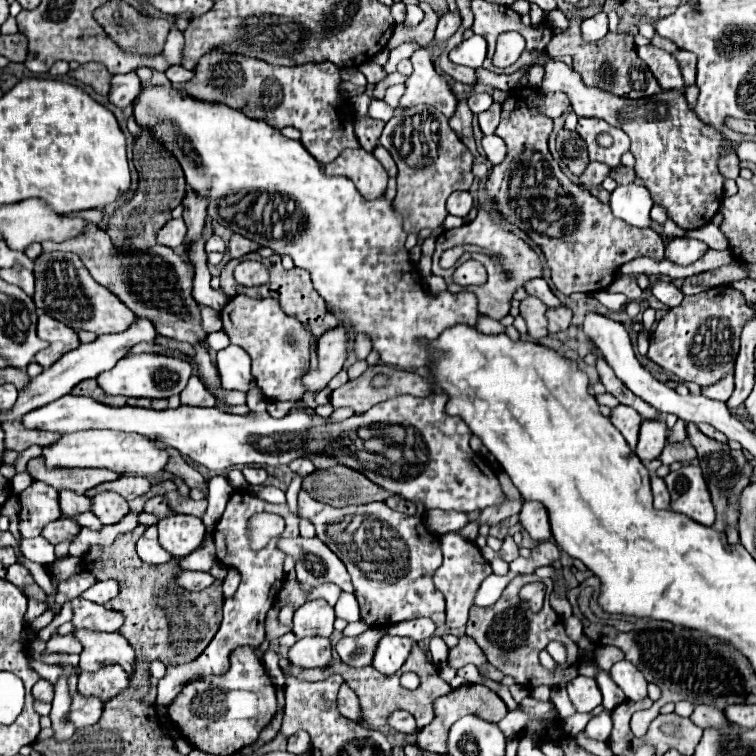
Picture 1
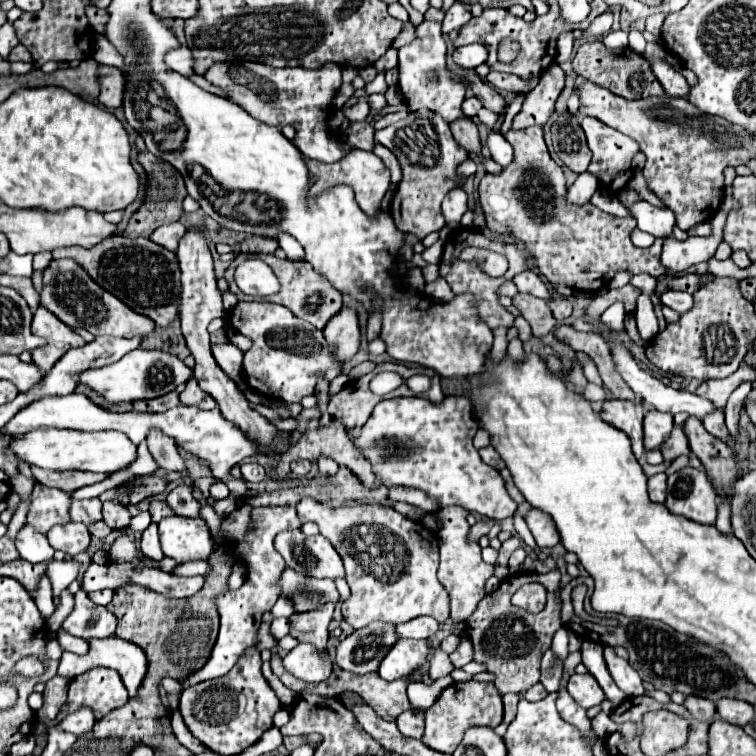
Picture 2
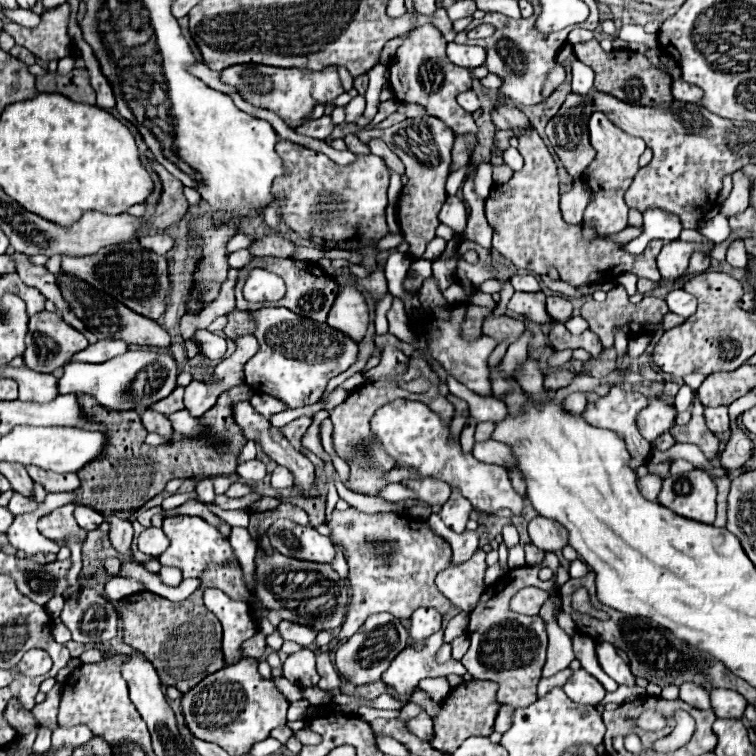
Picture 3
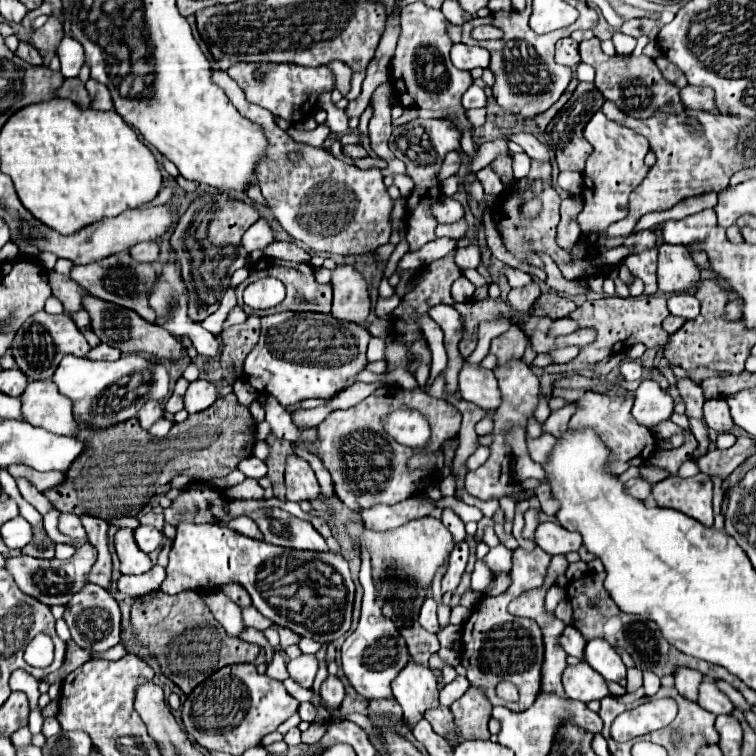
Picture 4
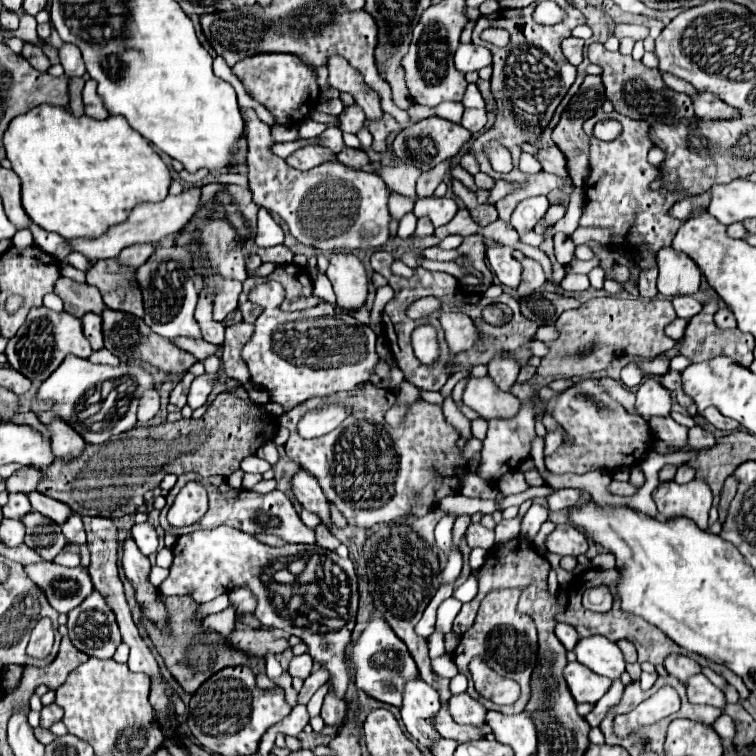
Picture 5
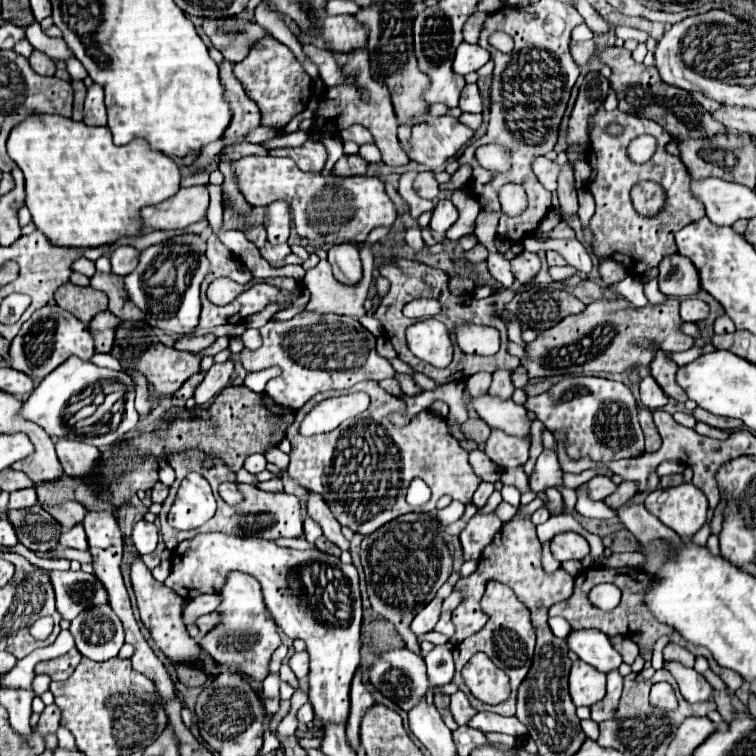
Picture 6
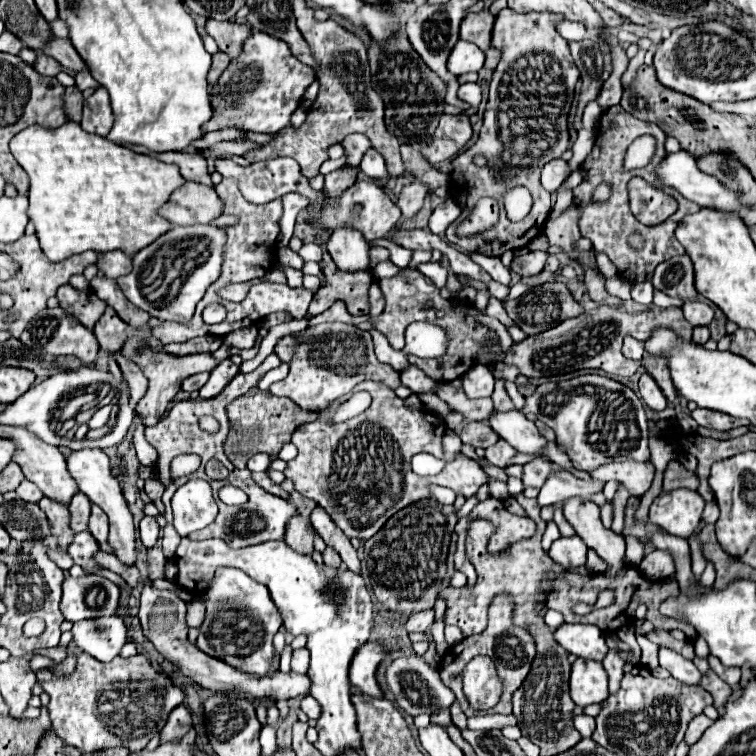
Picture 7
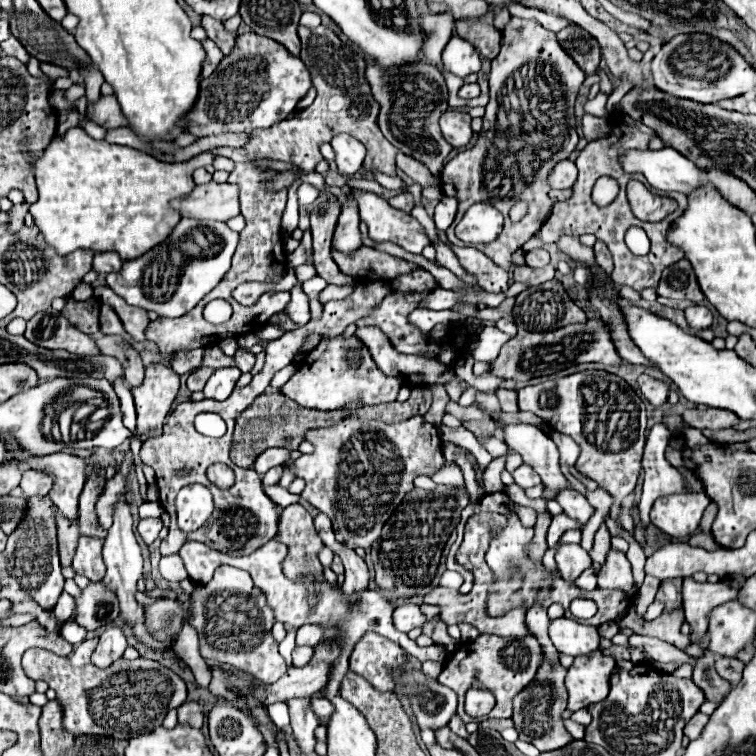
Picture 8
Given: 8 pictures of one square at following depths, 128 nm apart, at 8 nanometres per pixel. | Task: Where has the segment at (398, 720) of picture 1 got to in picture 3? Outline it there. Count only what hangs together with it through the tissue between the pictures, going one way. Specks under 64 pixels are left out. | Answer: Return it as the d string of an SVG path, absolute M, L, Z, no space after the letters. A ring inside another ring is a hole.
M422 712L422 714L418 714L416 718L412 718L412 720L408 720L408 730L412 732L412 734L416 734L420 740L424 740L424 742L430 742L430 738L434 736L434 730L432 730L434 726L432 726L432 718L428 718L428 714L426 712Z

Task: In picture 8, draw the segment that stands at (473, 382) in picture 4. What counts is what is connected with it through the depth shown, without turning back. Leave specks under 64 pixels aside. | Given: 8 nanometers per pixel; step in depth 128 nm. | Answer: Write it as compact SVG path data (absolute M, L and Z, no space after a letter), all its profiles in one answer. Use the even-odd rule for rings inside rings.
M508 424L504 428L504 440L524 458L528 466L540 474L552 496L562 488L570 488L570 482L560 472L556 444L542 430L530 424Z

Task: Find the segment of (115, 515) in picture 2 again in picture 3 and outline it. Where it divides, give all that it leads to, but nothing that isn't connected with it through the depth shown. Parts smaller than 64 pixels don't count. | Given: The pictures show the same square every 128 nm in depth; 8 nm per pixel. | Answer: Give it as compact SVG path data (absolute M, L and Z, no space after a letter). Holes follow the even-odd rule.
M108 516L108 520L110 520L110 540L112 540L112 546L116 548L118 554L132 558L132 536L134 536L132 522L122 520L118 516Z

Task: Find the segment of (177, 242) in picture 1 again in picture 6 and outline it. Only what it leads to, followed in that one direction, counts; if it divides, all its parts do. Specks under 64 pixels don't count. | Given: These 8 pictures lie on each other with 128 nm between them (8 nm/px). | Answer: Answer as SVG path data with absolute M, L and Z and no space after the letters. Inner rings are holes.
M120 246L110 254L110 264L112 264L112 272L118 276L126 276L130 274L130 270L134 270L134 266L138 264L138 250L132 246Z

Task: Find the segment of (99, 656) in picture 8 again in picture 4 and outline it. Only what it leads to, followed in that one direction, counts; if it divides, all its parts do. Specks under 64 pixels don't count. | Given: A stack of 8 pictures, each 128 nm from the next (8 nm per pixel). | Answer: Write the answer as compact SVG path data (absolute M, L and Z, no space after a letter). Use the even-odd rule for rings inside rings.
M88 584L82 592L74 594L72 600L66 604L64 620L70 628L72 640L90 652L106 652L120 644L120 608L118 602L100 586Z

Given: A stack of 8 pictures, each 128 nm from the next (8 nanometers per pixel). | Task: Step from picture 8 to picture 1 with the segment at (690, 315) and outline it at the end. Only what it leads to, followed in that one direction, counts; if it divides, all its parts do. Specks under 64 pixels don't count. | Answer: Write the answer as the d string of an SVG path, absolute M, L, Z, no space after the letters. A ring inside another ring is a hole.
M656 282L656 284L652 284L650 290L652 290L652 294L654 294L660 302L664 302L664 304L670 306L670 308L682 304L684 294L682 294L672 282Z

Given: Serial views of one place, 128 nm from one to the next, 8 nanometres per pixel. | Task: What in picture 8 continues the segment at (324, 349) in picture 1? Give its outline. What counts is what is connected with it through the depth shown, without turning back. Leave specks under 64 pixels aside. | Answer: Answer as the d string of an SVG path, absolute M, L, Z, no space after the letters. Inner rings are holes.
M348 192L346 202L342 204L342 212L340 212L340 218L336 224L336 232L334 232L334 248L338 252L350 254L362 246L358 224L360 224L358 206L354 202L352 192Z

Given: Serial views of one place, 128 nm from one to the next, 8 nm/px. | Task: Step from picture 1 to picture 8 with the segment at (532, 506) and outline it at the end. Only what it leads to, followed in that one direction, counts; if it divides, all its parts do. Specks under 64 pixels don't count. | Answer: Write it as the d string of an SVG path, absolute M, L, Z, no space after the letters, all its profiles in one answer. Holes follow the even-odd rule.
M564 544L556 550L556 564L560 576L568 582L574 582L584 570L592 566L592 560L580 544Z

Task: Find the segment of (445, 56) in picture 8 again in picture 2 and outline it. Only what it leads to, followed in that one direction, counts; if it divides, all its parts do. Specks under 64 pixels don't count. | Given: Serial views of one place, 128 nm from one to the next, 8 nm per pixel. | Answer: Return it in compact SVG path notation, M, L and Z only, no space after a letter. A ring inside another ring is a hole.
M466 44L456 48L452 54L454 62L462 68L476 68L486 62L486 56L488 56L488 50L484 48L484 44Z

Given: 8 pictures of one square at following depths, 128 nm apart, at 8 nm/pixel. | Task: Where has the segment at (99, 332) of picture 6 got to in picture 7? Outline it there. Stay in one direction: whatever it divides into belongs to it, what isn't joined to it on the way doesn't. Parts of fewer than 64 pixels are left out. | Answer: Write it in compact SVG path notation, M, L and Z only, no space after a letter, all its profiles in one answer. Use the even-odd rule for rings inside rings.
M108 306L106 312L102 314L102 318L96 322L94 334L100 342L100 348L104 348L106 352L118 352L124 346L126 338L138 336L138 330L134 330L126 322L122 322L114 314L114 310L110 310L110 306Z

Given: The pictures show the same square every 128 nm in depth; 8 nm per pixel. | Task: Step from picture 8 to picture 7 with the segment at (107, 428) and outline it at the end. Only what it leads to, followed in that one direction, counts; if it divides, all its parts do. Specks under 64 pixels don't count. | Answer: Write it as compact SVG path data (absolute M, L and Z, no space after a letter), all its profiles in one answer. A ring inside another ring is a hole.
M122 414L122 418L116 418L114 428L112 428L106 436L102 436L102 438L95 440L74 439L74 450L82 450L82 448L86 448L86 446L94 446L94 448L110 448L110 446L118 446L118 444L124 440L124 436L126 436L126 432L128 432L132 420L134 420L134 414Z

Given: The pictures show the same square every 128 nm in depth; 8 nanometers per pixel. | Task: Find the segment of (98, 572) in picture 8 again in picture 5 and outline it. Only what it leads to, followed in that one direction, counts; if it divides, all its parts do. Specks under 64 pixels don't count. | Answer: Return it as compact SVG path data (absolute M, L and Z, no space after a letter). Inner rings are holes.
M74 514L66 520L66 524L62 524L62 534L68 538L68 542L72 544L86 544L86 534L84 534L84 526L82 526L82 516Z

